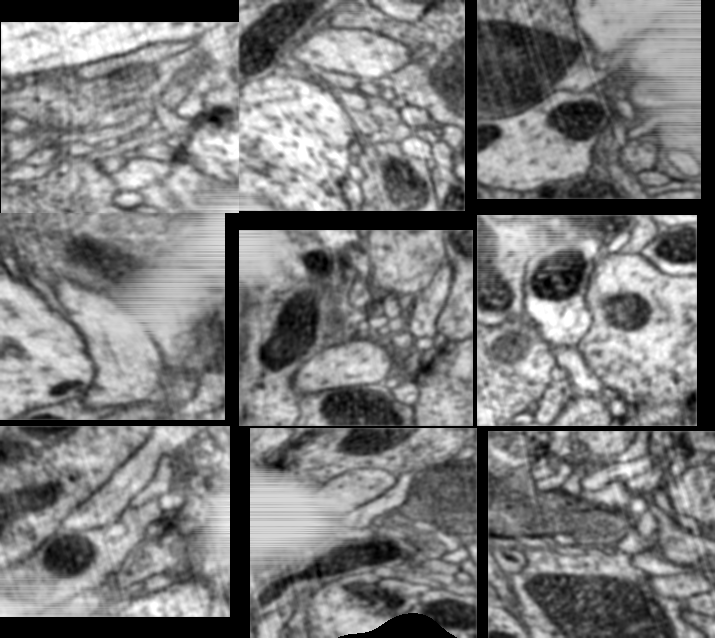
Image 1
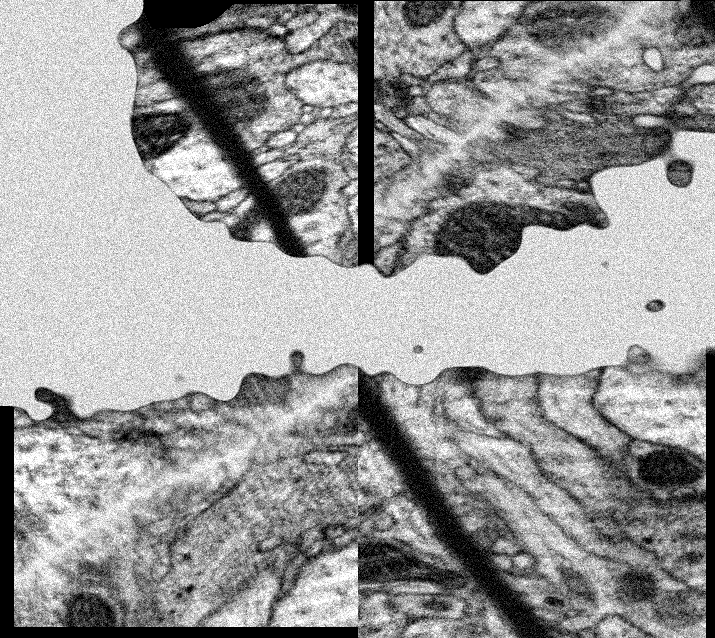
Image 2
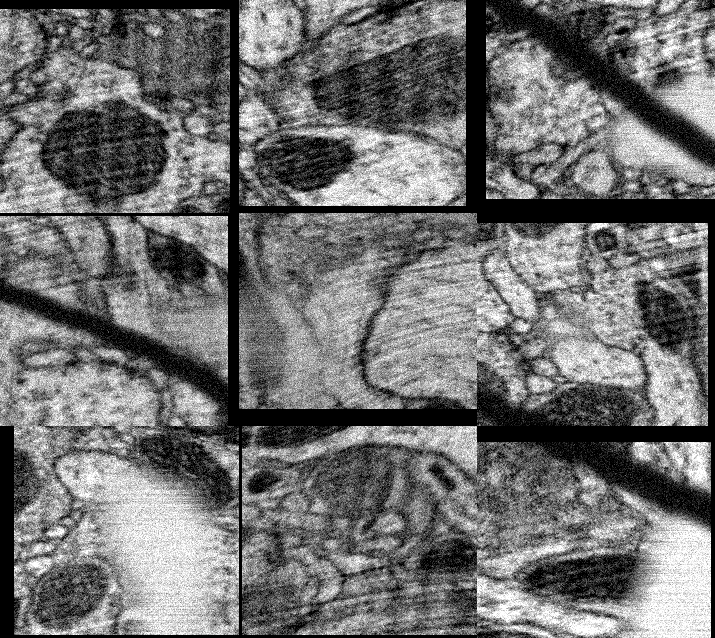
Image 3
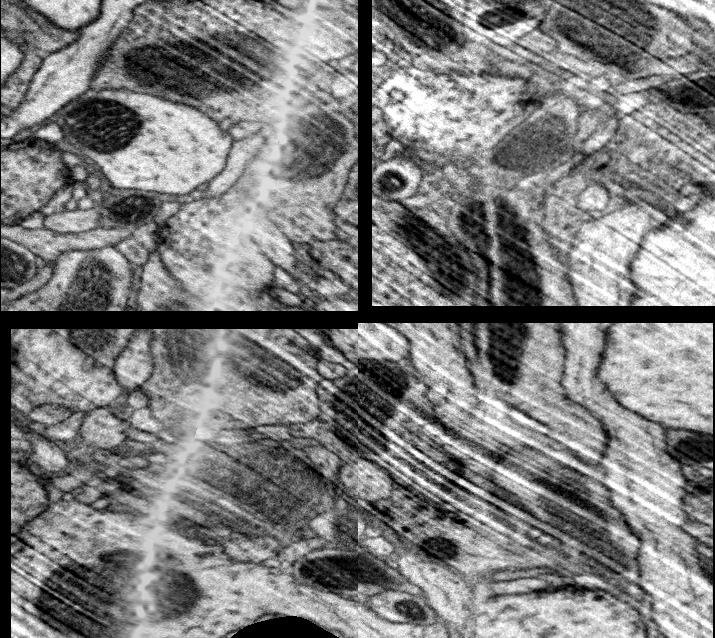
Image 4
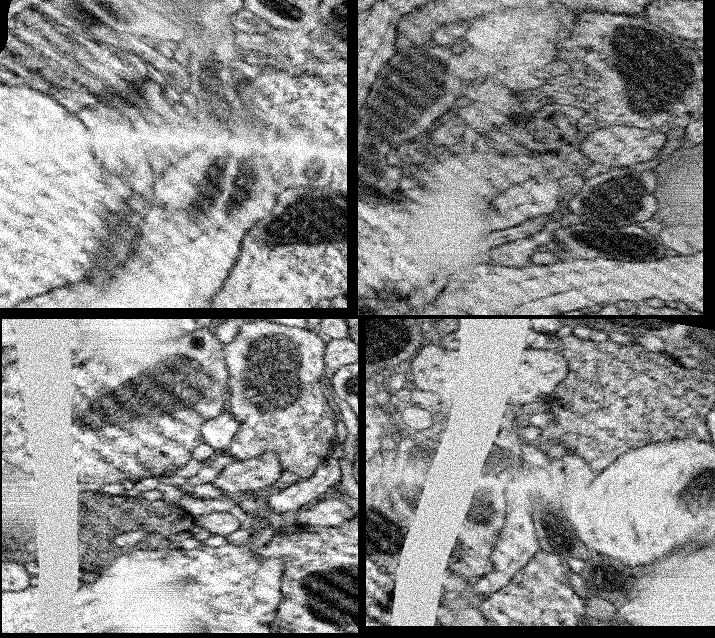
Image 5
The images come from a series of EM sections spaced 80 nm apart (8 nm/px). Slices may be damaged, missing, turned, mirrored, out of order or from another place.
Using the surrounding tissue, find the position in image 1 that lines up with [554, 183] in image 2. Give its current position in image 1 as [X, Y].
[568, 541]

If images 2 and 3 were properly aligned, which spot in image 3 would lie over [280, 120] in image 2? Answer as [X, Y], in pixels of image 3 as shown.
[54, 514]

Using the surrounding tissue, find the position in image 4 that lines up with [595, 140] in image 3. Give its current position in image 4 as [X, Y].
[111, 407]

